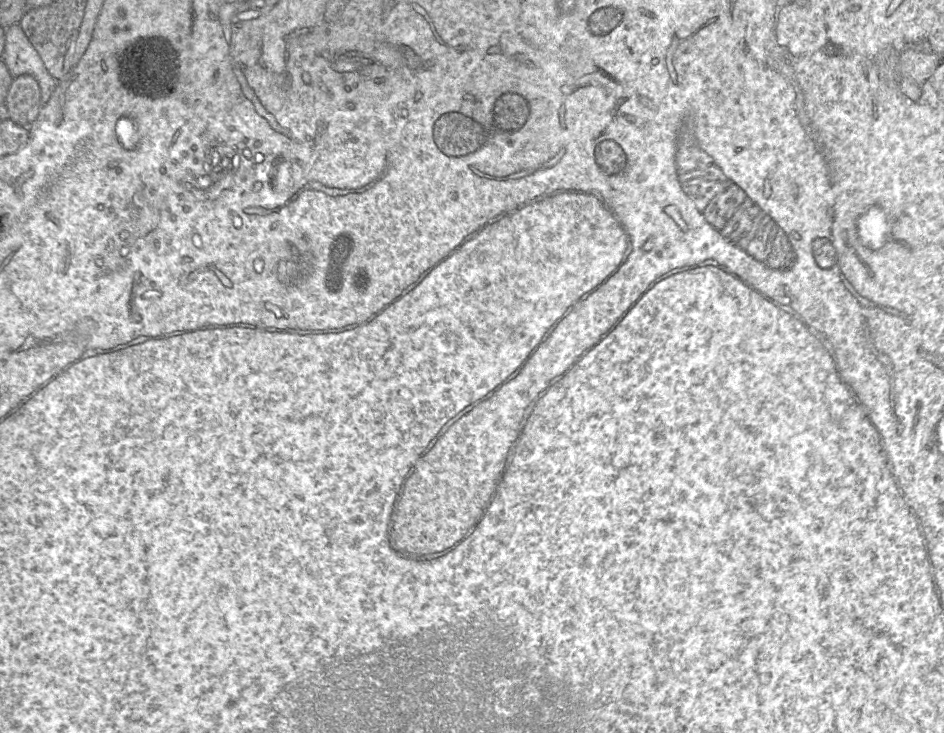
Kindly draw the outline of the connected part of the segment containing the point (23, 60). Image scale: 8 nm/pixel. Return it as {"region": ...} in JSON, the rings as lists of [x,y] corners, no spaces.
{"region":[[[19,23],[6,28],[2,59],[12,77],[15,78],[22,74],[33,76],[40,87],[41,106],[48,102],[58,81],[48,72],[42,58]]]}

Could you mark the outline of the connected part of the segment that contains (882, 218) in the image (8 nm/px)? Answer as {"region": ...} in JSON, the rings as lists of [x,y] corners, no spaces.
{"region":[[[870,207],[857,220],[860,241],[870,249],[878,249],[889,237],[891,224],[888,215],[880,207]]]}

